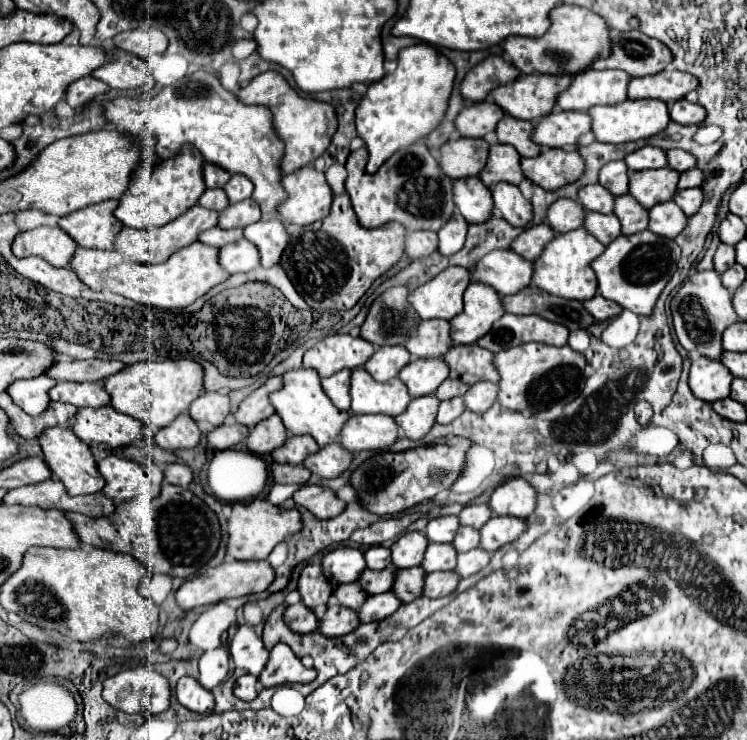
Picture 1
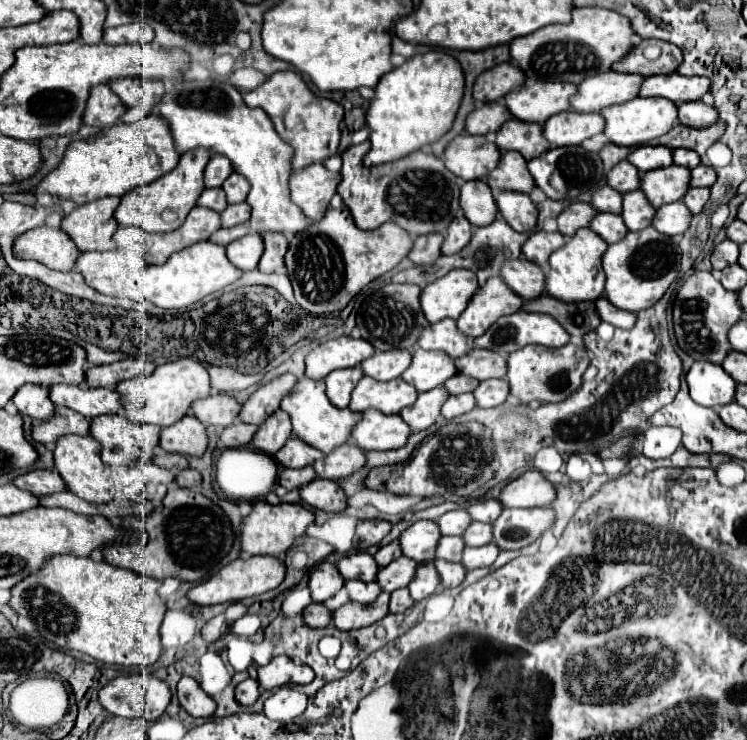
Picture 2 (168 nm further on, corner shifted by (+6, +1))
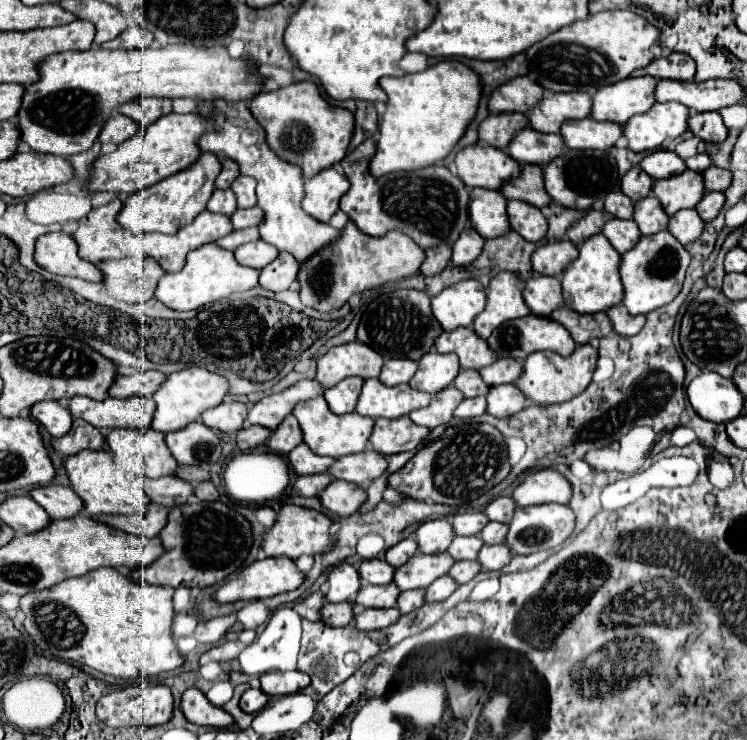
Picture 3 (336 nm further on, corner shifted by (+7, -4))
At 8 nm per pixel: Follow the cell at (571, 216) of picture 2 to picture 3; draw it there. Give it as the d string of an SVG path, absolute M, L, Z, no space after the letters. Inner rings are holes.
M589 210L589 212L585 214L585 218L581 218L581 220L567 232L567 236L569 236L569 240L571 240L573 244L581 246L587 238L599 234L599 232L603 230L605 222L607 222L607 214L605 214L605 212Z

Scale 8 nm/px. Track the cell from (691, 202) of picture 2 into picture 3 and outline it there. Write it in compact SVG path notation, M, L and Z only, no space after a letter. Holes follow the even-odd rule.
M707 192L701 200L701 204L697 204L697 212L705 222L711 222L717 218L717 214L721 212L725 204L725 194L723 192Z

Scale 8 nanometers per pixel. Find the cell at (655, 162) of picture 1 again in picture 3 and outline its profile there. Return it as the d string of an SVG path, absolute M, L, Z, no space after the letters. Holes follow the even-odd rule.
M657 150L649 154L645 160L641 160L639 166L655 180L673 176L673 174L681 174L687 170L685 162L675 152L669 152L669 150Z

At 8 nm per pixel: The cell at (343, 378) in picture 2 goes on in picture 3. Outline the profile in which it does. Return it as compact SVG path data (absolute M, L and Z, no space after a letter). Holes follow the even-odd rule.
M345 378L337 386L325 390L325 400L335 414L349 414L355 412L357 398L361 394L363 380L361 378Z

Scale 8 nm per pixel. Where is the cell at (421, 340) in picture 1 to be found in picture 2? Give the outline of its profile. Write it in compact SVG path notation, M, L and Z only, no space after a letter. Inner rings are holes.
M442 319L438 323L428 325L418 339L418 347L428 351L444 351L452 359L464 355L470 349L466 337L462 337L462 333L456 331L454 319Z

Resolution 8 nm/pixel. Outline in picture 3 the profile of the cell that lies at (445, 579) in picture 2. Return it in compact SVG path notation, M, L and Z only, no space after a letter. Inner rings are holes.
M461 560L461 562L453 564L449 576L455 576L457 584L465 584L465 582L473 580L479 572L481 572L481 564L477 560Z

